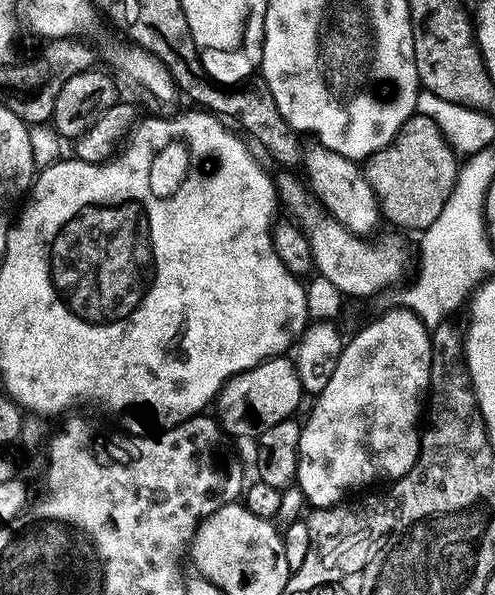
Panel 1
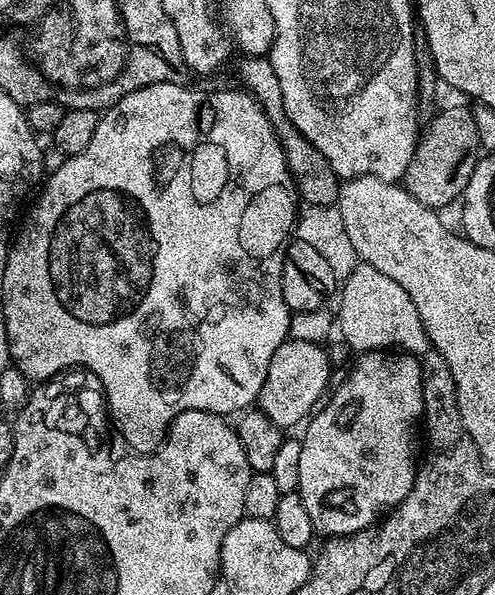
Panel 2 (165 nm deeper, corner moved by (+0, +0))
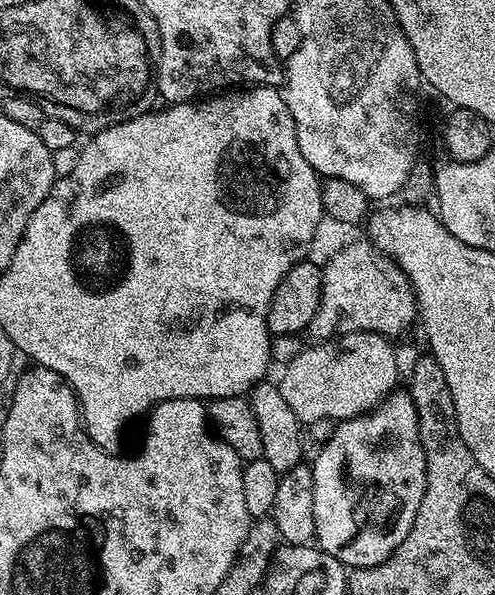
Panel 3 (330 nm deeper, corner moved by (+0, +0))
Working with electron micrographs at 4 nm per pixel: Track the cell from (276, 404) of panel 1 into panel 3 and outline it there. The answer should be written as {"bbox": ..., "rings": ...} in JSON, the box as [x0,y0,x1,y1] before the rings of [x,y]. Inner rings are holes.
{"bbox":[278,332,402,426],"rings":[[[347,332],[345,336],[337,336],[334,340],[309,343],[289,364],[283,365],[281,372],[284,373],[278,379],[278,387],[282,398],[286,398],[286,406],[294,410],[304,426],[323,420],[354,420],[380,407],[397,391],[399,384],[396,383],[402,380],[402,368],[400,372],[392,344],[389,337],[381,336],[379,332]]]}

